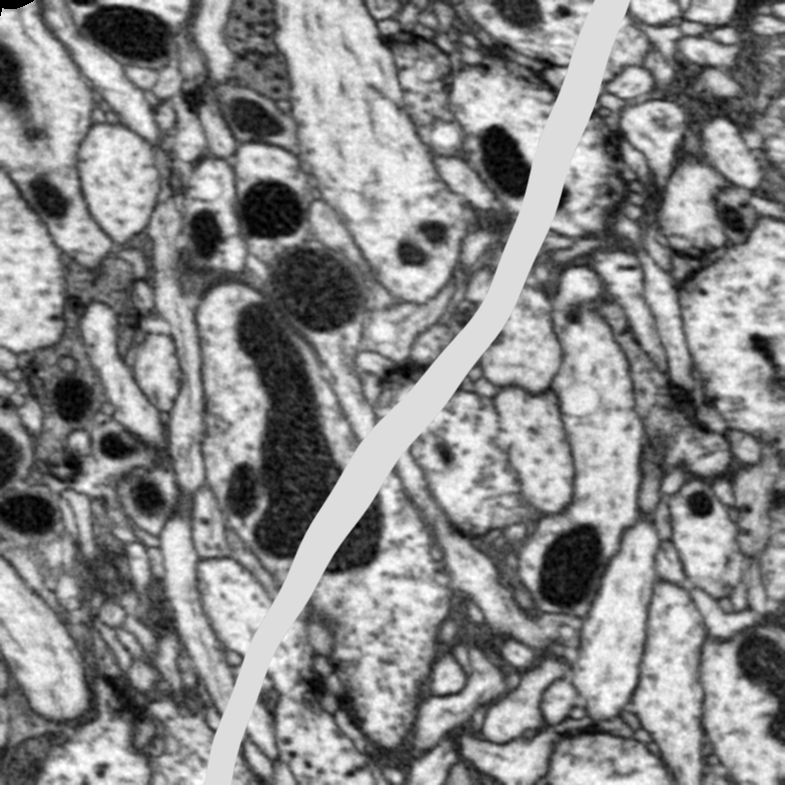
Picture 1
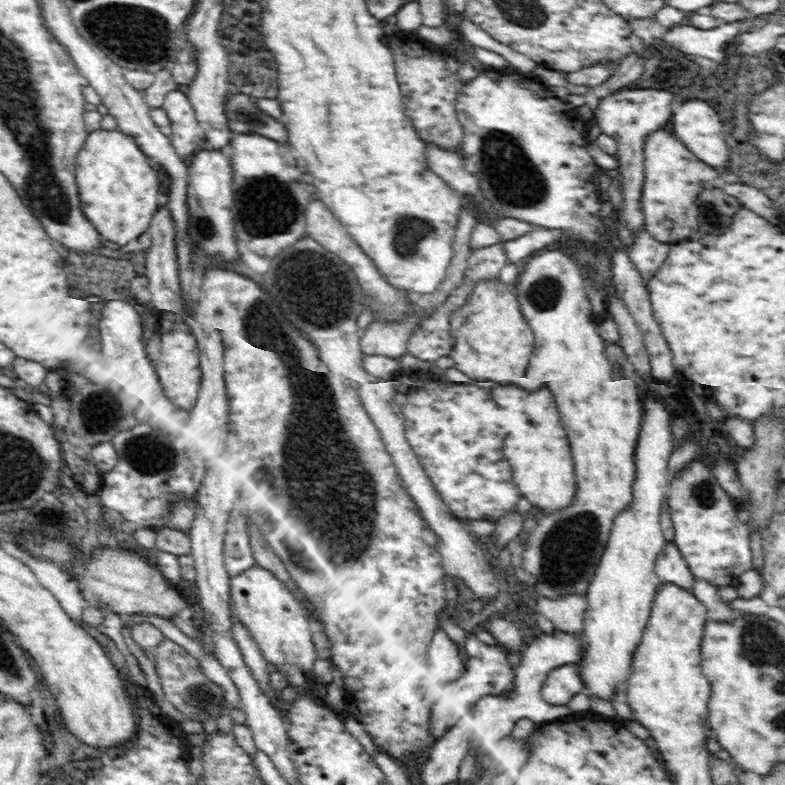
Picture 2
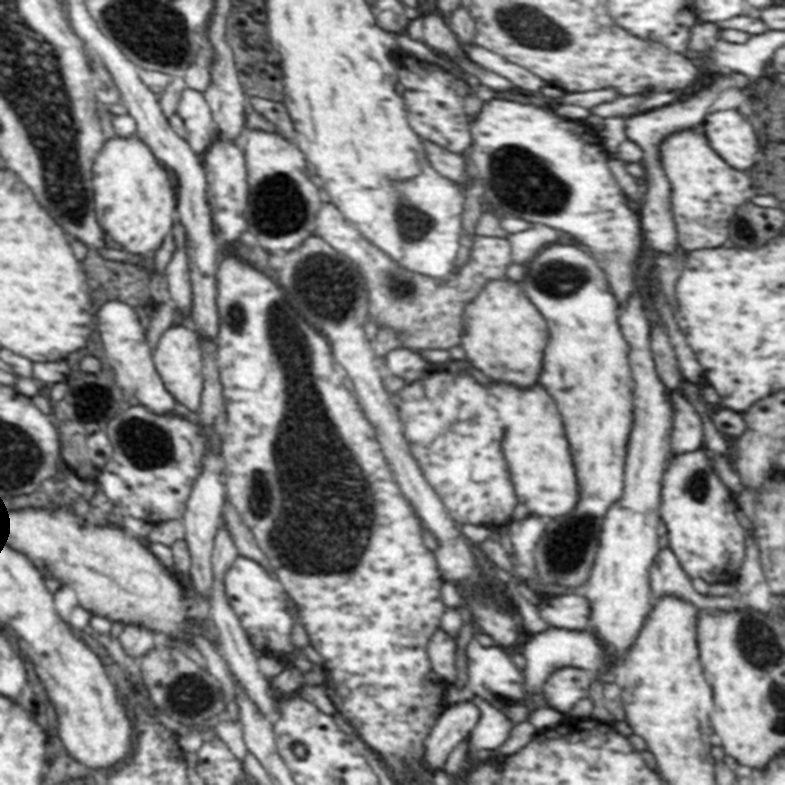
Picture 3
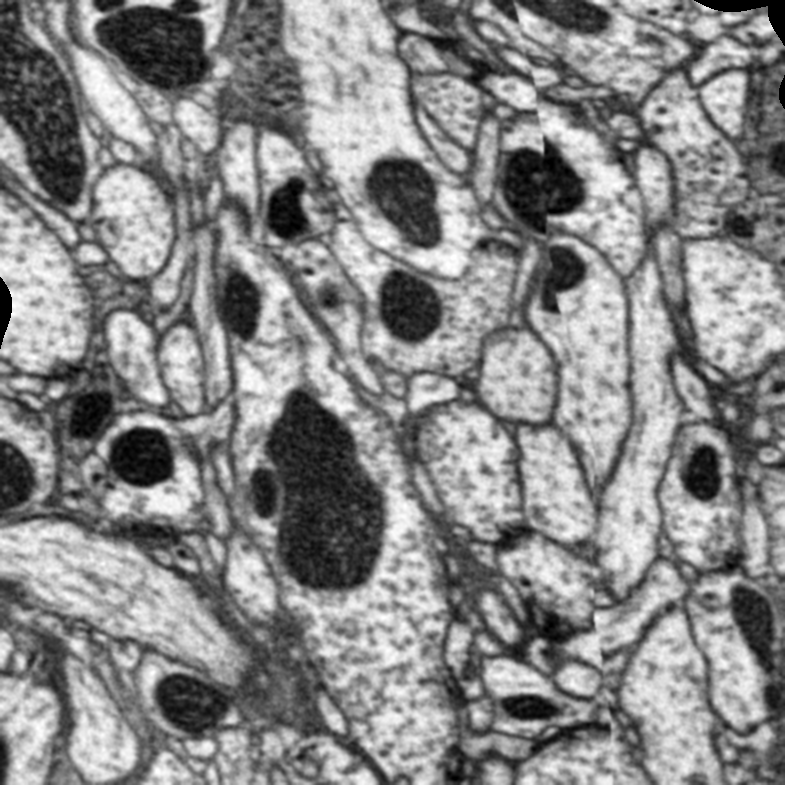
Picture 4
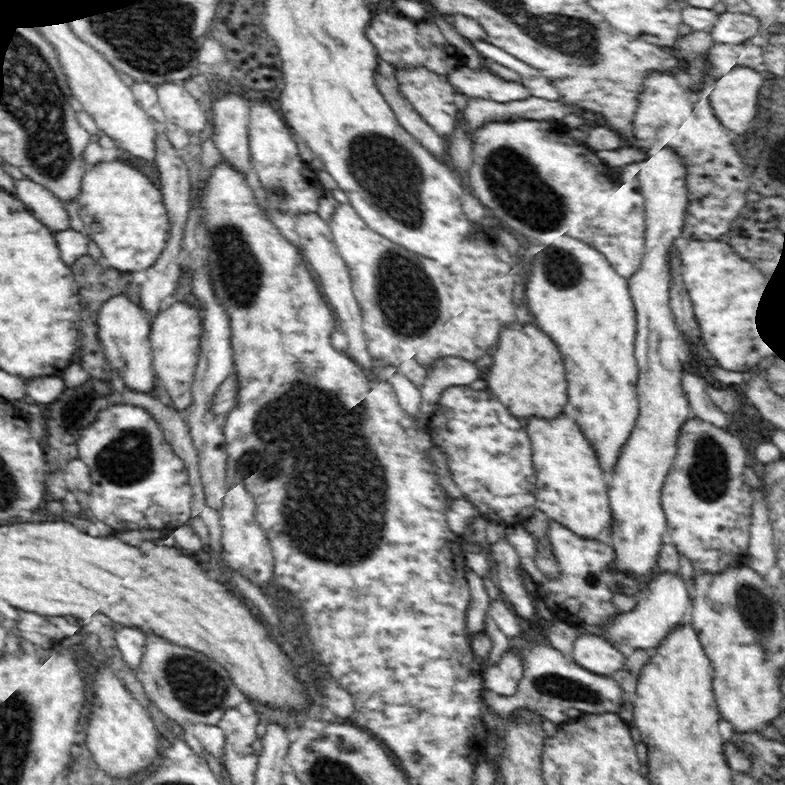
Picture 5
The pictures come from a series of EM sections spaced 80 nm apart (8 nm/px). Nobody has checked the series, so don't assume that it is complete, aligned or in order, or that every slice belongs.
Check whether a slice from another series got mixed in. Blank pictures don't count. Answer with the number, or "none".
none

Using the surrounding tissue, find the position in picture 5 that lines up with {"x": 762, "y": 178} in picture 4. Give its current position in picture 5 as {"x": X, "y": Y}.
{"x": 764, "y": 182}

